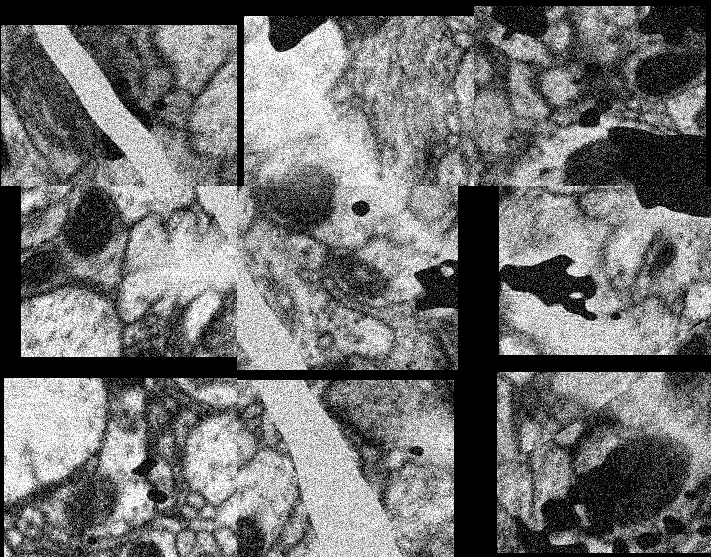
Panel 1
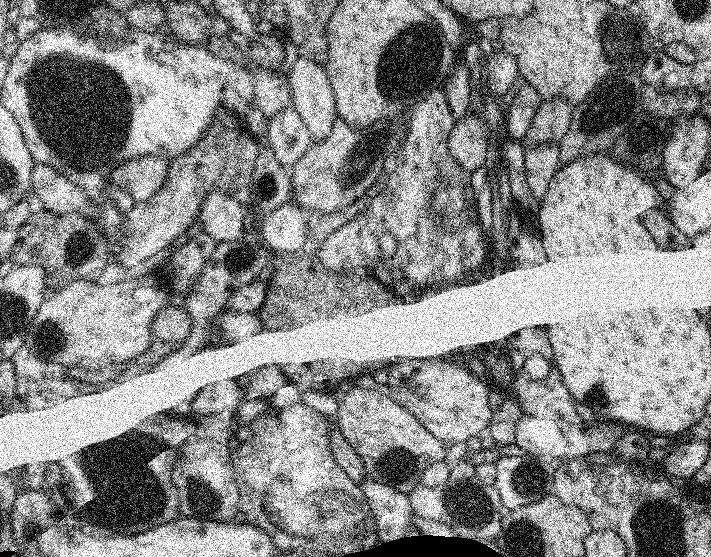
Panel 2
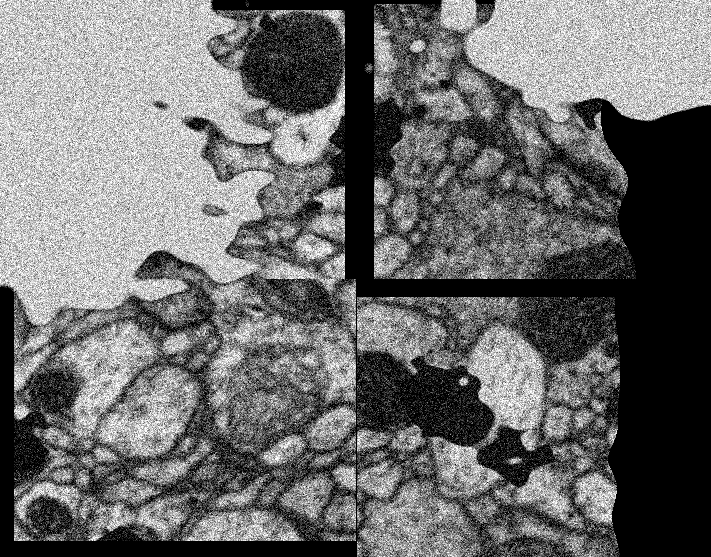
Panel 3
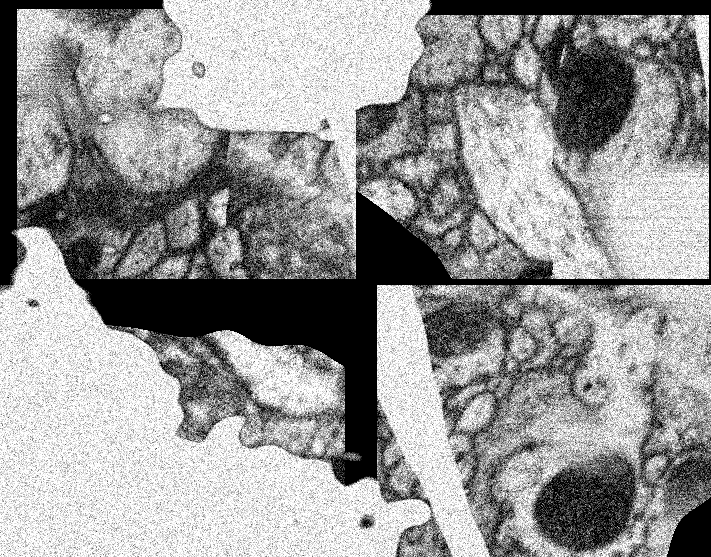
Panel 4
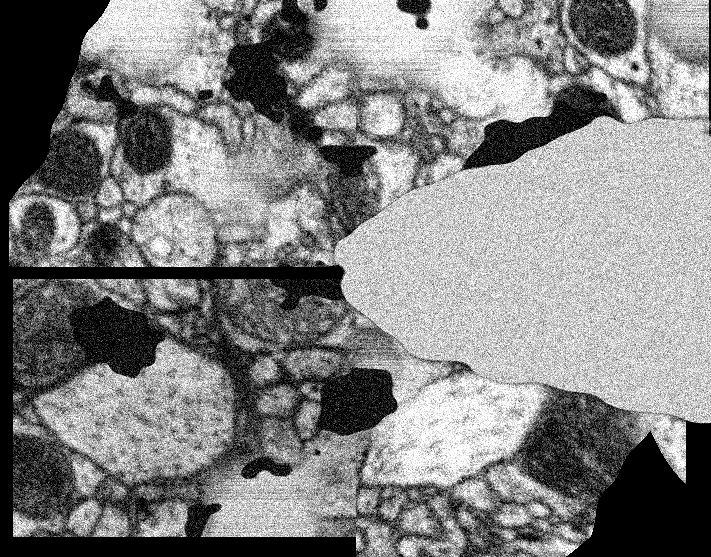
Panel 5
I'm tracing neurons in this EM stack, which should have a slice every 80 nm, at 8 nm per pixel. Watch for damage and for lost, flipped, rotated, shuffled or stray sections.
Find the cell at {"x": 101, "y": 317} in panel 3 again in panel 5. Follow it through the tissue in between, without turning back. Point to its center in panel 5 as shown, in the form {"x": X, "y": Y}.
{"x": 231, "y": 125}

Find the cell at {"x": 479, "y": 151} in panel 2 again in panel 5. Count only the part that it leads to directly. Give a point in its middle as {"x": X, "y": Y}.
{"x": 308, "y": 362}

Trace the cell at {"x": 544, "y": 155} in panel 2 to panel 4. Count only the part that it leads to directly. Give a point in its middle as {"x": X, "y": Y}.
{"x": 185, "y": 223}

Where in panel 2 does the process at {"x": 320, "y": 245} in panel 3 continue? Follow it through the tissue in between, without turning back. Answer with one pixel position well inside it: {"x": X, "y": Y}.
{"x": 286, "y": 134}

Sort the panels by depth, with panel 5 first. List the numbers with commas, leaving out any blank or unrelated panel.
5, 4, 3, 1, 2

